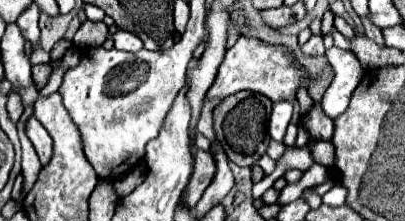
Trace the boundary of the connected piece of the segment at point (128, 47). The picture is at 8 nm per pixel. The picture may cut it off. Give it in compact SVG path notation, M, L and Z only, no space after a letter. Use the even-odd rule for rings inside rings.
M119 29L119 31L113 35L113 41L115 41L115 49L121 49L121 51L131 51L131 53L135 53L135 51L139 51L139 49L143 47L143 41L141 41L135 33L123 31L123 29Z

